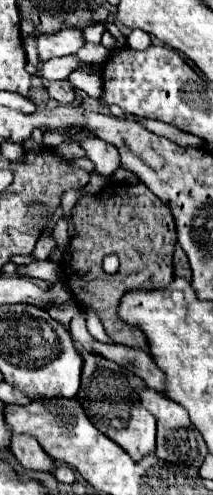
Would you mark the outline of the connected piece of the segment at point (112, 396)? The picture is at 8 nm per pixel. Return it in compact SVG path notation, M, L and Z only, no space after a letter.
M79 344L75 346L85 360L77 400L81 402L93 426L107 438L117 442L123 450L127 450L133 460L139 460L141 456L155 452L155 416L149 410L145 410L137 394L141 388L145 388L145 382L129 368L119 366L117 362L107 360L99 354L89 354Z

